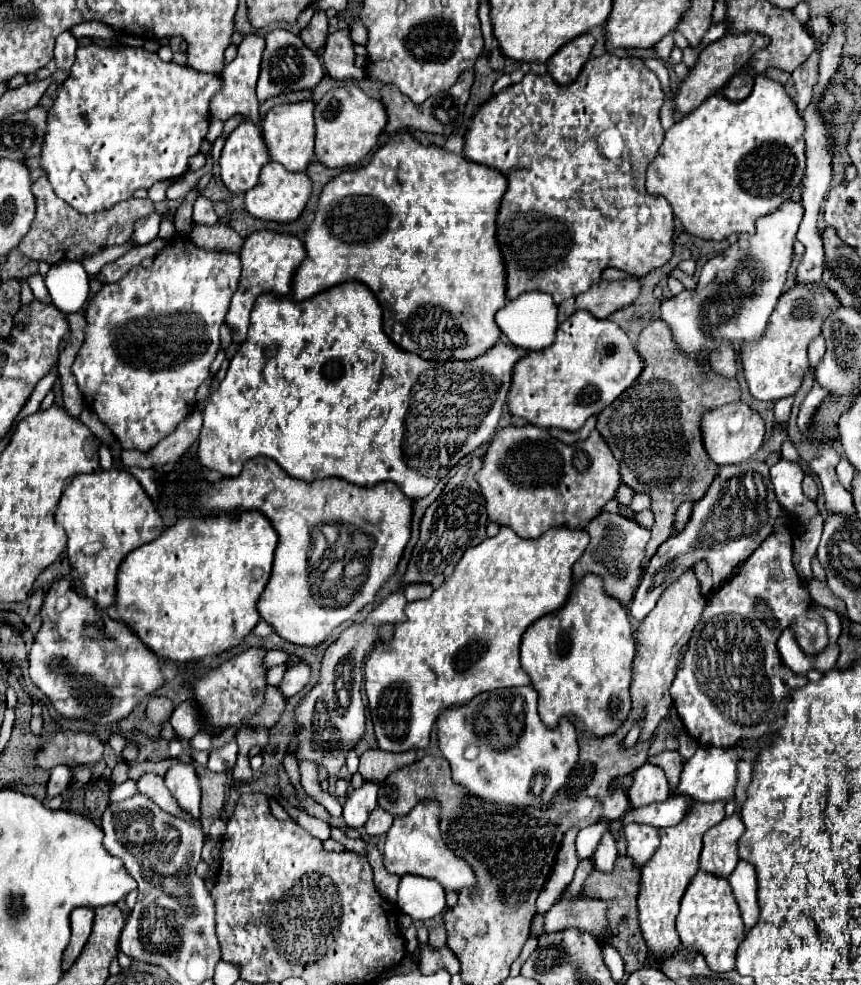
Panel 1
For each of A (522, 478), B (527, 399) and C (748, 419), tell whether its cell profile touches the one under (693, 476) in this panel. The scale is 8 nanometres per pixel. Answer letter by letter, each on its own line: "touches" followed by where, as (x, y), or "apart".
A: touches (611, 452)
B: touches (629, 385)
C: touches (700, 430)

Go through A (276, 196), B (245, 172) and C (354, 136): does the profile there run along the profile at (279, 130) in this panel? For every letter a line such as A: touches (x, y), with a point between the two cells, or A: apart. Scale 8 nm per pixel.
A: touches (284, 167)
B: touches (264, 143)
C: touches (313, 131)

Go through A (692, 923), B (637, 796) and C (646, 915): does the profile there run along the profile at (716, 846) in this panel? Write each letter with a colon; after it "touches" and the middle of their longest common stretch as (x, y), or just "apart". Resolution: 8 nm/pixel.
A: touches (713, 873)
B: apart
C: touches (702, 838)

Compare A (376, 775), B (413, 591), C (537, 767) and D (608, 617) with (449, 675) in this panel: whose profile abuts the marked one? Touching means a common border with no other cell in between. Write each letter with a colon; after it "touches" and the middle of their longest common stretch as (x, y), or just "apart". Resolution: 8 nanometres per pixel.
A: touches (396, 752)
B: touches (422, 598)
C: touches (477, 695)
D: touches (530, 625)

